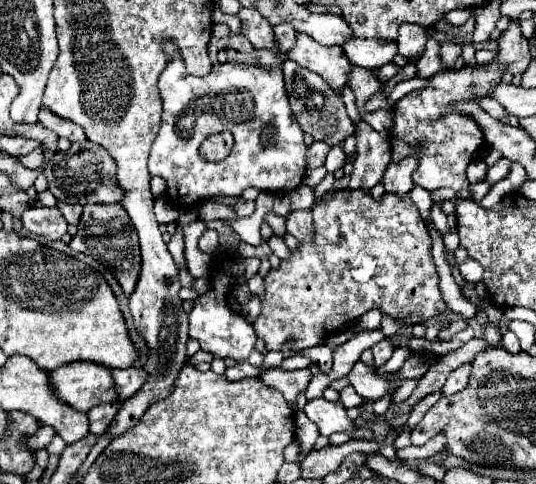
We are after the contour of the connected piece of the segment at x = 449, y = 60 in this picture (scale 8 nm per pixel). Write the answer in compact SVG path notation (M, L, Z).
M444 43L444 45L440 47L440 59L442 59L442 67L446 67L446 69L454 67L456 59L460 57L460 51L462 51L462 47L454 47L452 43Z

